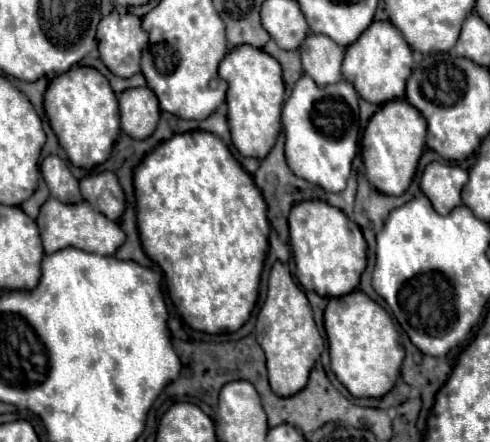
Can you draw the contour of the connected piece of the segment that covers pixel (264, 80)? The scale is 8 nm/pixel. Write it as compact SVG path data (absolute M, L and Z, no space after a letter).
M240 45L234 47L220 61L218 75L228 83L226 103L232 143L244 157L264 159L276 143L276 137L282 127L280 113L284 103L284 81L280 63L262 49L256 49L252 45Z

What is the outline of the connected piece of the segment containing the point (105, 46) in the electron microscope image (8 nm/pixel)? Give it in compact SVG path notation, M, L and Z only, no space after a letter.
M118 11L108 13L98 23L96 39L102 63L116 77L132 77L140 71L140 53L148 39L136 15L120 15Z

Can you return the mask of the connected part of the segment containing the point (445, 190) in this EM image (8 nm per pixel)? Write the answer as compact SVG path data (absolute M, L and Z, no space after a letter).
M432 161L426 165L422 173L420 189L440 215L448 215L452 207L458 207L462 203L460 191L466 181L468 181L468 171L464 171L462 167Z

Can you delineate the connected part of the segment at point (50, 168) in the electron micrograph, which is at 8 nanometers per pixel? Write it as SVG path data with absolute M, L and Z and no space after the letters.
M48 155L42 161L40 171L44 175L44 181L46 181L52 197L60 199L62 203L80 203L82 201L82 195L78 189L78 179L74 179L70 169L58 155Z

